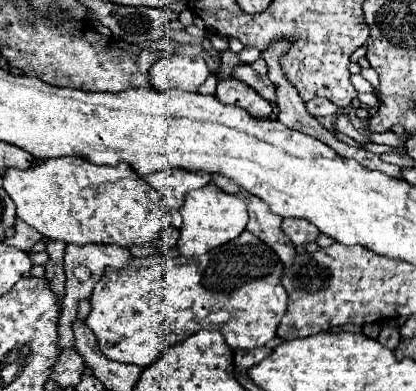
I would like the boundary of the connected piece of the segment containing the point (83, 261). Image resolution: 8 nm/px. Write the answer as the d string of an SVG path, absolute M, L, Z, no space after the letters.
M68 244L66 246L66 254L64 254L64 272L66 272L66 290L60 302L60 320L58 320L58 348L60 350L68 350L74 348L74 332L72 332L72 324L76 320L78 314L78 302L80 300L88 300L92 296L92 288L94 284L102 278L106 268L122 268L128 260L132 258L132 254L128 252L128 248L122 246L104 246L104 244L86 244L86 246L76 246L76 244Z

